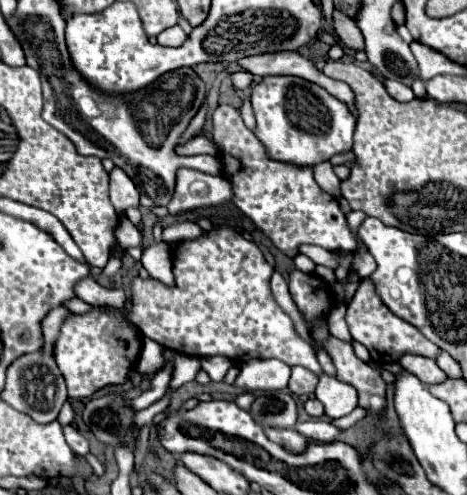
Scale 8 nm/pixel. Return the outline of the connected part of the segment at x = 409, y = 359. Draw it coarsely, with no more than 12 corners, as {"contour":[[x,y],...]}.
{"contour":[[405,354],[399,360],[425,386],[447,378],[435,360]]}

